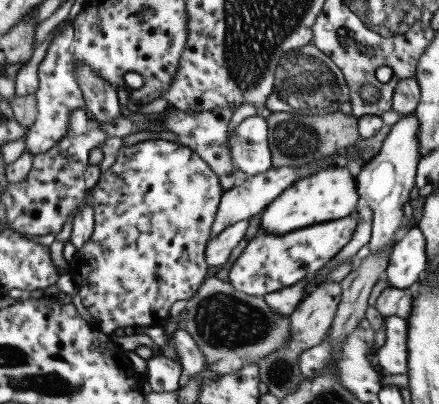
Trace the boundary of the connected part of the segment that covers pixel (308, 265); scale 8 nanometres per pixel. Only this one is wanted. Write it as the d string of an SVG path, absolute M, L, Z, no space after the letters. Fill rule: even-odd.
M355 210L340 220L315 224L285 235L273 235L260 228L255 237L248 241L241 255L235 259L233 268L226 271L226 280L236 291L263 297L273 291L295 286L327 266L332 257L349 243L357 229L357 217L359 212Z

